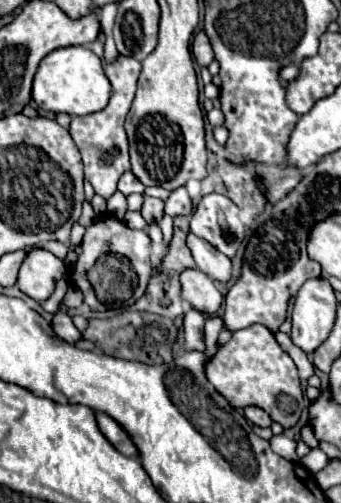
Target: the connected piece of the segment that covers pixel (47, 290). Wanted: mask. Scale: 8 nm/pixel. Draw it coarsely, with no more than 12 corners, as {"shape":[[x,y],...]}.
{"shape":[[32,248],[16,286],[46,302],[62,276],[64,262]]}

